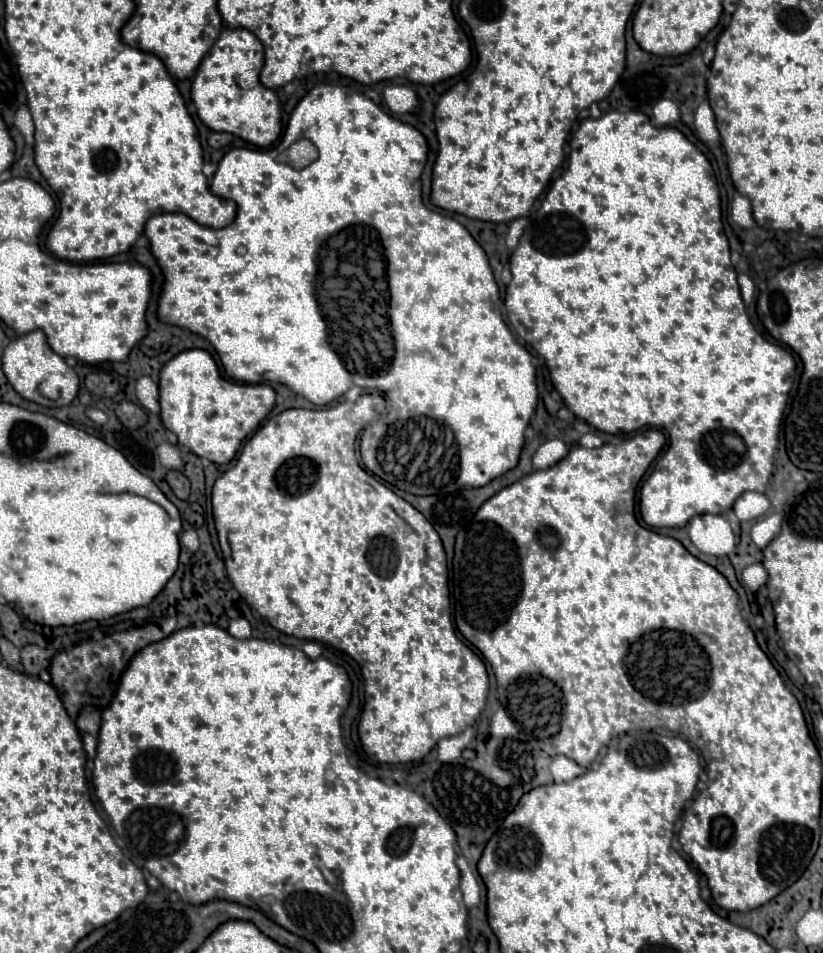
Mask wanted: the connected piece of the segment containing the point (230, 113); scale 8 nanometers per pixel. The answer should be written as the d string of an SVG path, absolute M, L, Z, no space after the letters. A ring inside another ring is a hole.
M224 28L220 38L214 42L210 52L202 58L196 78L192 84L192 100L196 104L200 120L216 130L216 132L228 132L234 134L250 144L256 144L260 148L270 148L280 139L282 124L280 124L280 102L276 92L260 84L258 74L264 66L264 46L262 42L246 28Z

